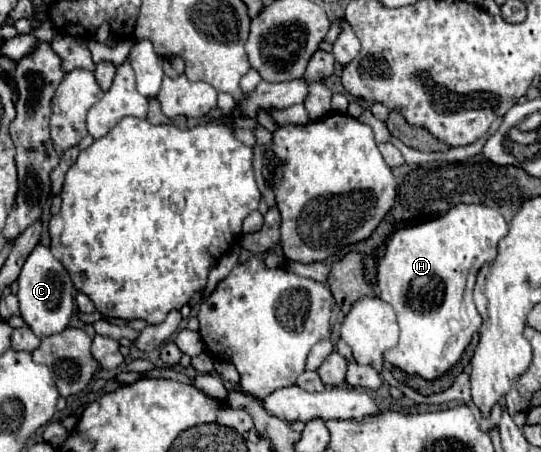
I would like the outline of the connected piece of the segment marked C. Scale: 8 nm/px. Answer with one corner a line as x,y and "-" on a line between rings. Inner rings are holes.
38,243
34,251
28,255
22,273
18,277
18,299
20,299
20,313
28,327
38,337
48,337
66,329
72,313
74,313
74,297
72,297
72,281
68,271
62,263
50,253
48,247

